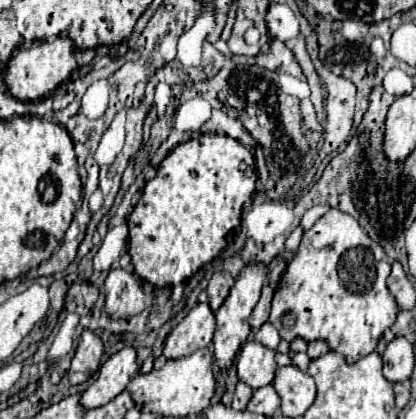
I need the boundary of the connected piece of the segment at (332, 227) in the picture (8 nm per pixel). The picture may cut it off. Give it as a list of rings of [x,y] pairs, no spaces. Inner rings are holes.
[[[331,208],[313,228],[305,230],[299,252],[287,264],[275,290],[269,322],[287,342],[293,338],[325,340],[329,350],[345,356],[347,364],[355,364],[375,350],[383,330],[397,318],[399,308],[385,284],[389,272],[391,264],[383,248],[367,236],[353,216]],[[285,312],[297,316],[293,328],[281,326],[281,314]]]

